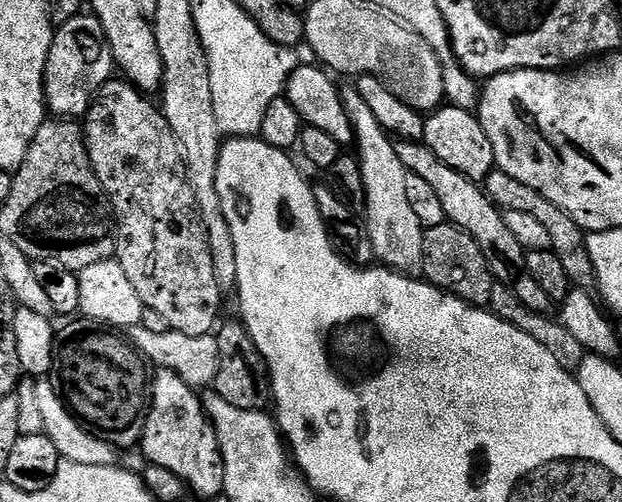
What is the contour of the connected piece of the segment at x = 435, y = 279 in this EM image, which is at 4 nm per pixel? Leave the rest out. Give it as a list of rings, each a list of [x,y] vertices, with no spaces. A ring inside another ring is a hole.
[[[450,223],[426,230],[422,276],[444,293],[451,293],[469,305],[480,307],[490,306],[493,287],[497,283],[477,239]]]

